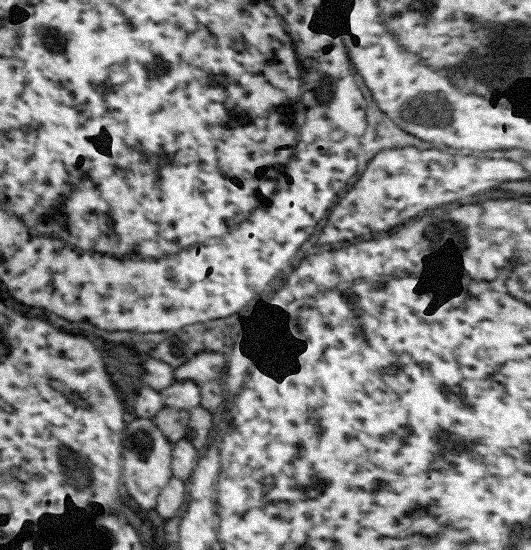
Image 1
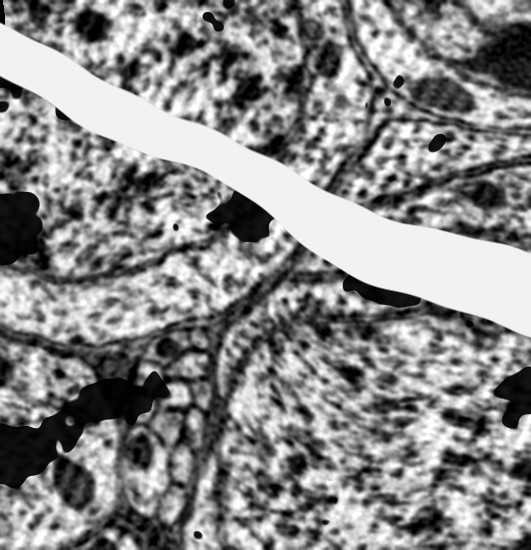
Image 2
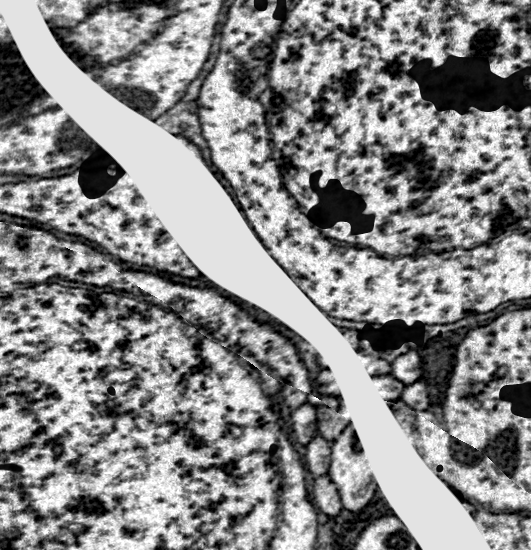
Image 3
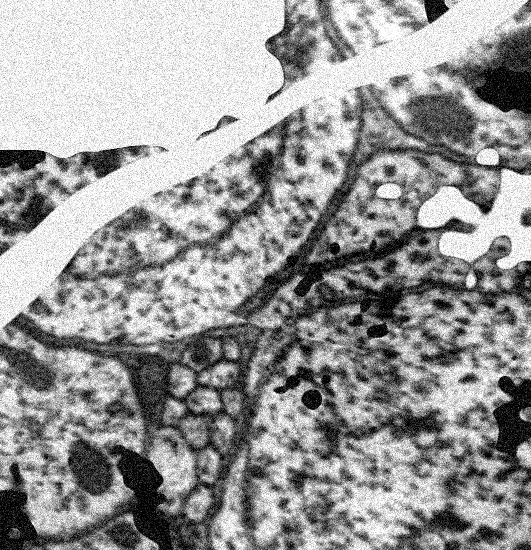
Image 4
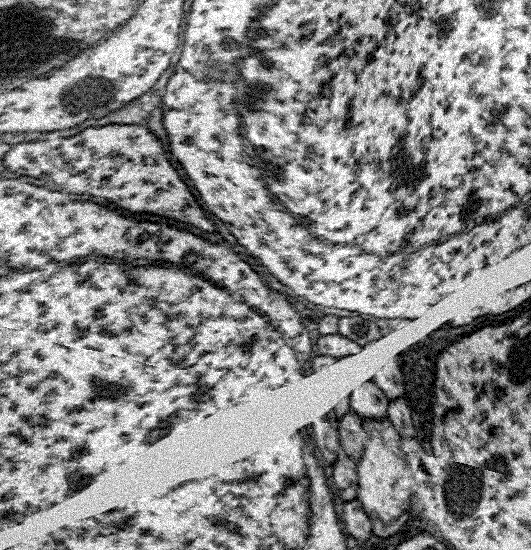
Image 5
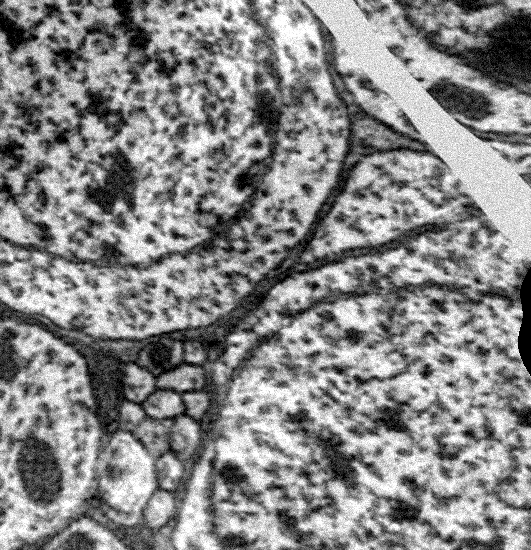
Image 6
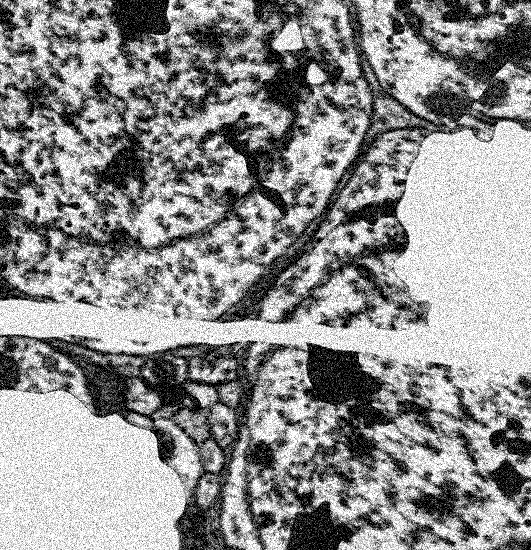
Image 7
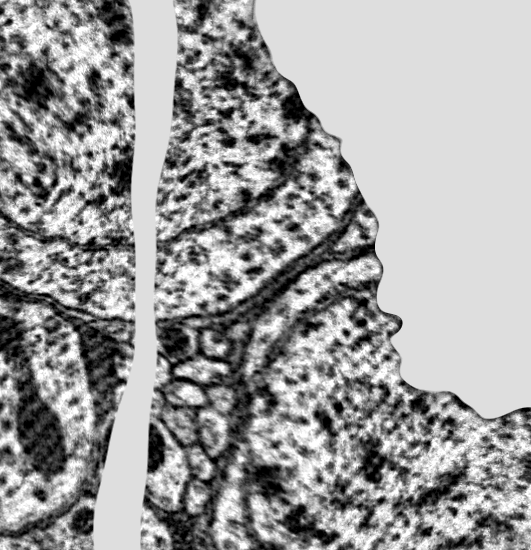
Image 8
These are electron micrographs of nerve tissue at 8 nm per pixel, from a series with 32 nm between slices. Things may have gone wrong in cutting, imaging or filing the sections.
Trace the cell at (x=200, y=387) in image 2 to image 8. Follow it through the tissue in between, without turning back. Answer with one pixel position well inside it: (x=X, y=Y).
(x=222, y=398)

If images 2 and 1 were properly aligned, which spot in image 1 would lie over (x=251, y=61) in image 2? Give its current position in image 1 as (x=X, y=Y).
(x=240, y=90)

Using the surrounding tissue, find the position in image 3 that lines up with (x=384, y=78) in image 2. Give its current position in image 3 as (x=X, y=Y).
(x=183, y=91)

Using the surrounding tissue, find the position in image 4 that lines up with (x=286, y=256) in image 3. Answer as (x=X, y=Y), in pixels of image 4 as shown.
(x=264, y=267)

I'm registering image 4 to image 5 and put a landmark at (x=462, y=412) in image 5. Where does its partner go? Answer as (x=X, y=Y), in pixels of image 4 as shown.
(x=109, y=407)

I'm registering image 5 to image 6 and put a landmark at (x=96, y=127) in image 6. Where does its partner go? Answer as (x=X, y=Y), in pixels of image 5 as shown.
(x=419, y=102)

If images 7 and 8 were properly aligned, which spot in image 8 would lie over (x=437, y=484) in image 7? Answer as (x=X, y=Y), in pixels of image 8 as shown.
(x=430, y=477)

